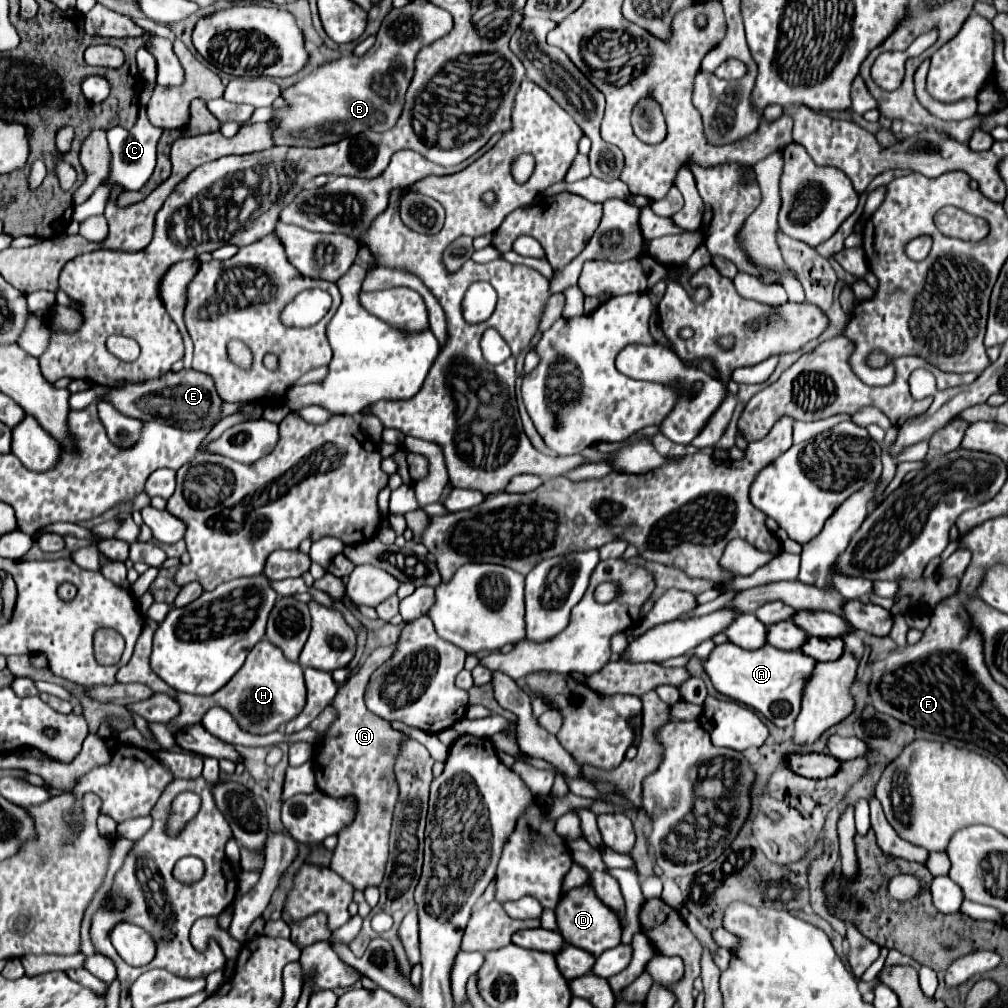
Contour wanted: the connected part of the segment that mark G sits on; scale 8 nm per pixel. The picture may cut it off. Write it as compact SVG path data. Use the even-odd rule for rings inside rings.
M389 644L389 646L381 646L377 650L373 650L373 654L365 660L365 664L361 666L359 674L351 676L337 692L335 700L333 700L333 708L339 712L339 718L333 722L333 726L327 732L327 738L317 744L315 748L315 760L313 766L315 770L315 778L317 778L317 788L333 798L355 798L357 802L357 814L353 818L353 822L349 824L349 828L343 828L339 832L339 842L333 850L331 856L331 870L337 872L341 878L345 878L353 888L357 890L365 890L369 886L379 886L385 874L385 864L387 864L387 842L389 842L389 830L391 830L391 816L393 816L393 808L399 796L397 790L397 782L395 782L395 774L393 774L393 764L395 764L395 756L399 754L399 744L407 740L407 736L403 736L401 732L393 730L391 724L375 714L371 714L363 702L363 694L365 694L365 686L371 678L371 674L387 660L391 658L391 654L395 652L397 644Z

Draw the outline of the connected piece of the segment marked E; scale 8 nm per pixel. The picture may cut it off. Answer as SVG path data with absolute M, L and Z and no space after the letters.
M195 370L167 372L165 376L155 380L115 386L115 388L109 388L109 392L101 400L113 402L115 410L119 410L123 416L137 418L143 422L157 420L181 430L199 430L213 424L223 404L223 400L215 392L213 380L207 374L201 374Z

